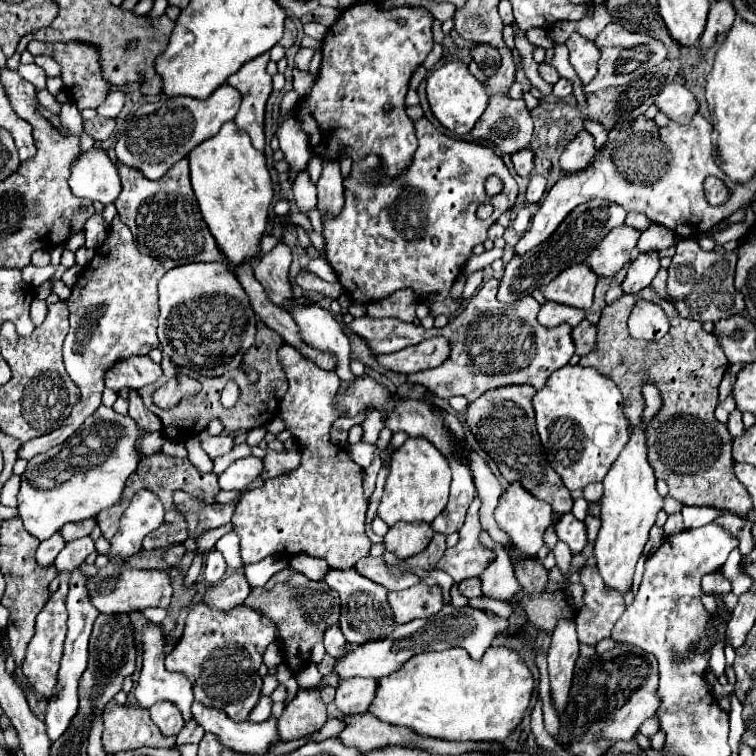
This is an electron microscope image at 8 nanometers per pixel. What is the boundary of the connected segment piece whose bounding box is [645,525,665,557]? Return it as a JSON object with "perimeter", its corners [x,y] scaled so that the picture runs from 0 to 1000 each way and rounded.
{"perimeter":[[[864,697],[861,702],[858,702],[858,716],[856,716],[856,721],[853,721],[853,734],[858,737],[874,718],[880,716],[880,705],[877,705],[877,697]]]}

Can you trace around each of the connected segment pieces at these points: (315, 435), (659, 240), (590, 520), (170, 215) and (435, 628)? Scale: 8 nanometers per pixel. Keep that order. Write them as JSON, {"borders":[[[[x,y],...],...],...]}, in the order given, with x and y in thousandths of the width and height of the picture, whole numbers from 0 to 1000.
{"borders":[[[[377,454],[366,472],[382,504],[382,517],[372,528],[366,549],[396,583],[398,615],[385,628],[353,634],[345,647],[332,647],[313,663],[306,694],[319,716],[321,747],[356,734],[406,731],[427,737],[440,753],[464,753],[478,737],[488,734],[491,713],[483,708],[480,620],[456,594],[435,583],[438,560],[446,554],[438,533],[448,515],[448,499],[403,478],[393,462]]],[[[861,298],[856,306],[848,306],[843,329],[848,335],[874,332],[874,329],[882,329],[882,327],[893,324],[893,319],[896,319],[896,311],[888,303],[880,303],[877,298]]],[[[776,681],[776,684],[774,684],[774,694],[776,694],[776,710],[779,710],[779,718],[784,718],[787,710],[790,710],[790,705],[792,705],[795,687],[792,687],[792,684],[782,684],[782,681]]],[[[239,210],[229,218],[213,237],[200,239],[184,224],[155,216],[163,253],[152,266],[155,282],[165,298],[171,298],[176,316],[189,337],[197,337],[216,348],[218,356],[229,356],[245,348],[282,348],[300,345],[292,329],[284,324],[287,319],[279,313],[266,279],[261,274],[261,263],[255,258],[250,242],[247,213]]],[[[589,800],[583,811],[552,821],[541,821],[536,827],[525,827],[525,832],[504,848],[485,848],[483,853],[475,853],[472,858],[462,861],[454,872],[446,874],[443,890],[451,898],[462,896],[509,896],[515,890],[522,890],[541,874],[541,869],[549,869],[552,864],[565,864],[565,861],[589,861],[597,856],[612,856],[626,872],[636,872],[642,861],[649,856],[652,845],[657,837],[663,837],[671,829],[668,819],[660,813],[647,813],[639,806],[626,806],[620,800],[615,803],[602,803],[602,800]]]]}

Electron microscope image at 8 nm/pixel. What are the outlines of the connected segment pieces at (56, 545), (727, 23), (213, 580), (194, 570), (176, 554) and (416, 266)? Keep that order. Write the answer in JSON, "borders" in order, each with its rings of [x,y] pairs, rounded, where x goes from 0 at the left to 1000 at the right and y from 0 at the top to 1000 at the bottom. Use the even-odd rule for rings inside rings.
{"borders":[[[[73,705],[70,710],[54,716],[54,721],[49,726],[49,745],[67,747],[83,724],[86,724],[86,713],[81,710],[81,705]]],[[[943,1],[940,12],[938,12],[938,25],[935,25],[935,36],[927,46],[927,60],[938,62],[946,57],[948,46],[956,46],[964,41],[964,36],[970,33],[972,25],[972,12],[970,7],[964,7],[964,1]]],[[[279,726],[271,737],[271,769],[274,774],[287,774],[298,758],[300,747],[298,747],[298,739],[295,734],[287,729],[287,726]]],[[[261,730],[257,734],[255,743],[245,763],[245,774],[254,774],[261,769],[266,753],[269,751],[270,733]]],[[[237,720],[233,722],[222,724],[216,733],[216,739],[221,750],[226,750],[230,749],[230,743],[237,742],[243,733],[245,733],[243,722],[242,720]]],[[[562,155],[549,160],[549,173],[554,194],[541,221],[525,234],[515,234],[504,226],[504,213],[499,205],[488,205],[470,216],[464,234],[456,239],[456,274],[451,284],[435,287],[427,298],[433,345],[443,356],[456,388],[467,398],[493,401],[533,380],[544,380],[554,396],[573,385],[589,396],[610,353],[623,340],[623,329],[644,316],[644,303],[657,292],[660,284],[679,276],[687,258],[687,247],[671,218],[649,194],[591,181],[581,176]],[[647,231],[657,231],[665,239],[665,253],[652,261],[642,255],[642,239]],[[639,269],[649,269],[655,274],[652,284],[642,292],[630,286],[631,274]]]]}

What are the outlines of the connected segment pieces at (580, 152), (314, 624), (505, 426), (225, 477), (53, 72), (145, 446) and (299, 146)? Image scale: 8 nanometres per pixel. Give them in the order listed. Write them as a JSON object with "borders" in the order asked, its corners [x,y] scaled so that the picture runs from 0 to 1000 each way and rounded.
{"borders":[[[[779,173],[763,176],[766,181],[758,181],[758,187],[747,194],[742,205],[742,226],[755,229],[755,226],[769,226],[774,224],[784,205],[787,205],[787,184]]],[[[382,750],[361,761],[361,769],[358,774],[351,776],[335,776],[324,798],[332,806],[340,806],[345,813],[356,816],[366,827],[364,851],[372,858],[380,858],[380,848],[382,848],[382,885],[385,890],[398,890],[398,885],[411,877],[411,858],[417,856],[417,851],[427,848],[427,837],[433,827],[446,824],[448,790],[427,769],[409,769],[406,763],[398,763],[398,758],[385,755]]],[[[671,509],[663,515],[649,515],[618,538],[618,562],[628,581],[657,612],[663,628],[676,639],[687,636],[716,663],[724,663],[734,679],[753,679],[758,660],[753,647],[745,642],[742,631],[729,620],[710,565],[705,541],[708,515],[700,509]]],[[[332,602],[332,604],[311,610],[298,626],[292,626],[290,628],[290,644],[298,647],[298,649],[321,647],[335,634],[345,631],[345,626],[348,626],[348,607]]],[[[46,75],[46,83],[62,97],[62,102],[78,102],[81,99],[78,86],[67,75]]],[[[205,570],[205,573],[192,573],[192,578],[187,581],[187,586],[181,589],[181,594],[189,599],[189,602],[202,602],[202,599],[210,599],[213,591],[218,586],[218,578],[213,570]]],[[[382,152],[382,157],[369,168],[366,181],[369,181],[372,200],[377,205],[377,213],[382,216],[382,242],[388,242],[393,229],[403,226],[403,221],[406,221],[406,213],[411,208],[409,189],[388,152]]]]}

